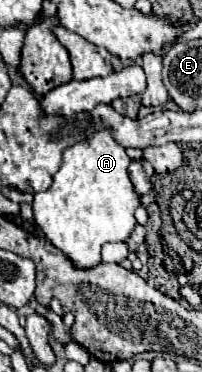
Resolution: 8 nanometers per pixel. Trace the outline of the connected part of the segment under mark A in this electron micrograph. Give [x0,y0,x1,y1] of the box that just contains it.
[33,130,139,268]

